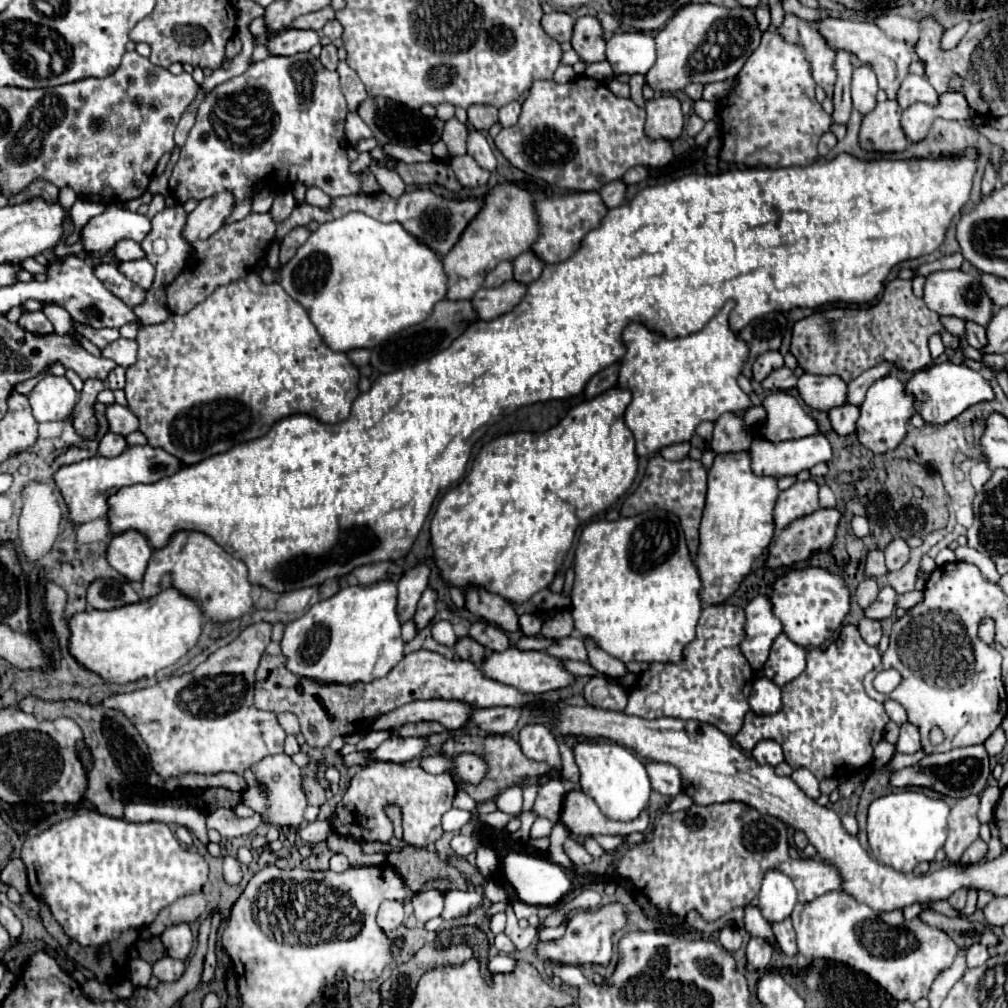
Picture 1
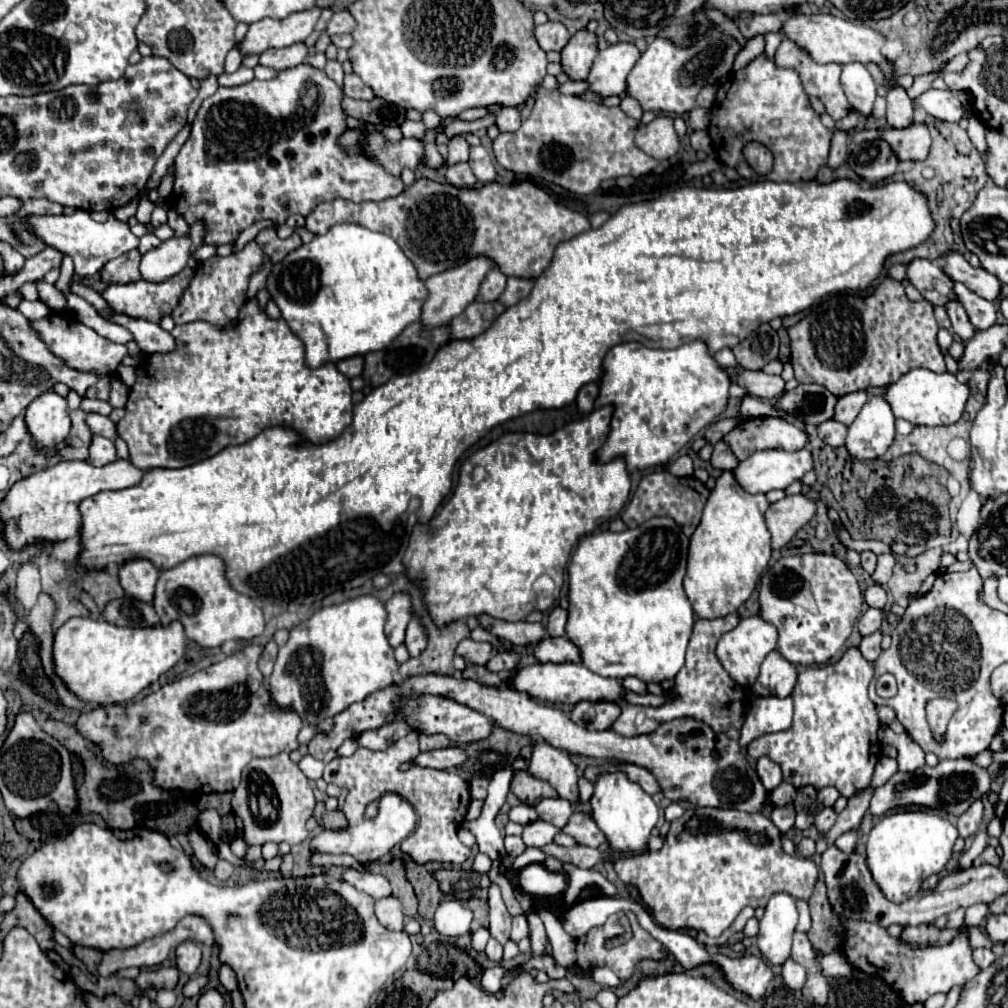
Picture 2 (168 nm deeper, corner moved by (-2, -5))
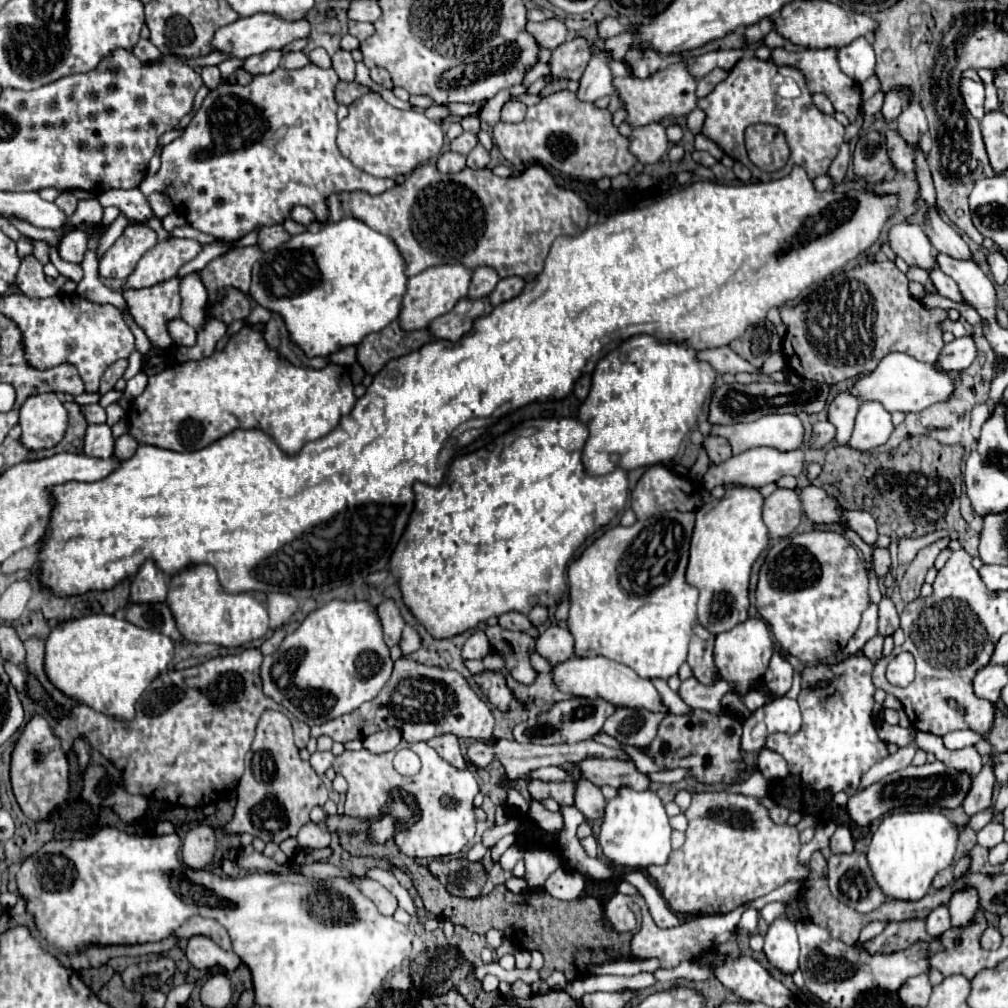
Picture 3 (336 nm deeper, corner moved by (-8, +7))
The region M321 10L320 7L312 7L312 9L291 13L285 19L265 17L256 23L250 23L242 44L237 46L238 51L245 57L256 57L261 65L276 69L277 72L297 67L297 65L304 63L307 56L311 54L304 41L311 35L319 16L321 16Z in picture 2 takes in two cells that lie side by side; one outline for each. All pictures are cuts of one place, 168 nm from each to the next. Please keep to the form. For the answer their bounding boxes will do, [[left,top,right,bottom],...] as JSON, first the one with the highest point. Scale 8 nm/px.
[[237,7,321,57],[256,42,311,72]]

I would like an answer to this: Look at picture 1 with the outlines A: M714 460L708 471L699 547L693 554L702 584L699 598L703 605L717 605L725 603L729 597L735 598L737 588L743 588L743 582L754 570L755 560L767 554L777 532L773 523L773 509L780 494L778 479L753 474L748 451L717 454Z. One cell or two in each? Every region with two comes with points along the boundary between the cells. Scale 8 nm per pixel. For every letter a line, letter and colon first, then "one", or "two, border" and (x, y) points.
A: one

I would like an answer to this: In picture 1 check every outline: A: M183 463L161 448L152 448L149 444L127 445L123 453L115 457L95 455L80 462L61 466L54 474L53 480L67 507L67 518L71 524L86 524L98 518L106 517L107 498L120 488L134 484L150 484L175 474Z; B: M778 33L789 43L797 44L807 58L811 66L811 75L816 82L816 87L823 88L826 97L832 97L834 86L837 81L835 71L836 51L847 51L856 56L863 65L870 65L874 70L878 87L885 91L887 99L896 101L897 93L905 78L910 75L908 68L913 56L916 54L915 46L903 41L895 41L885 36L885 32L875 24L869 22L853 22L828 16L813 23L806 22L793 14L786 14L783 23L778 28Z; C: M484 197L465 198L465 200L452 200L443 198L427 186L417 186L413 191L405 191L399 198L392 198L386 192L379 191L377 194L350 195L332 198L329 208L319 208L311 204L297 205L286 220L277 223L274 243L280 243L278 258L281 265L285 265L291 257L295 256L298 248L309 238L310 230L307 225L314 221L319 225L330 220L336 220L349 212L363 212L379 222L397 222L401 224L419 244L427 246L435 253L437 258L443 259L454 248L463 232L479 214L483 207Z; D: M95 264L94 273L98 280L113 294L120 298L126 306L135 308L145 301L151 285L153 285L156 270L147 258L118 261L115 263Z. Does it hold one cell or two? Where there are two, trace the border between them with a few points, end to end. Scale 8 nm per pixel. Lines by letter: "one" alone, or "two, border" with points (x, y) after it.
A: one
B: two, border (812, 23), (812, 27), (835, 51)
C: two, border (305, 227), (298, 225), (291, 229), (282, 238), (280, 243)
D: two, border (117, 264), (118, 269), (124, 275), (147, 291)

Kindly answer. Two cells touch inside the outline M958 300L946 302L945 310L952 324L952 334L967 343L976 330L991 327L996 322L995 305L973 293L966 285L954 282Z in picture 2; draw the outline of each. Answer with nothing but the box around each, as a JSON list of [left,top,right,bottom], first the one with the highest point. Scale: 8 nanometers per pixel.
[[953,282,996,330],[944,300,976,343]]

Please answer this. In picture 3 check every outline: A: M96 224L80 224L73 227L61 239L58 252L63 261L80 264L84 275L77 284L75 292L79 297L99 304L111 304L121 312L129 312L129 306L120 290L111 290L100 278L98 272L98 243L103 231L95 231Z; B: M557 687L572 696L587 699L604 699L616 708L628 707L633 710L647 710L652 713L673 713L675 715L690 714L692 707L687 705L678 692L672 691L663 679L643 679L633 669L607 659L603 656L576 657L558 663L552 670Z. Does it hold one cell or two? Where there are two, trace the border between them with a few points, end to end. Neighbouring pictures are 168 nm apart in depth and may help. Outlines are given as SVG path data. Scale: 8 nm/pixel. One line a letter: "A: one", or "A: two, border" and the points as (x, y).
A: two, border (79, 227), (86, 229), (90, 233), (86, 251), (82, 261), (79, 263)
B: two, border (652, 680), (652, 684), (669, 712)

